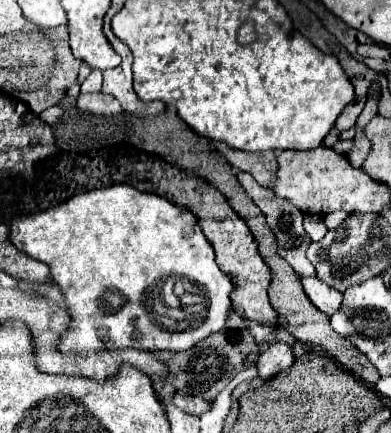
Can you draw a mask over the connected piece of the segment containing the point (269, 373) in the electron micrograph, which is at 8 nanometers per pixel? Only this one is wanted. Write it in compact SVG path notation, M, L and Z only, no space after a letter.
M274 342L274 344L270 344L270 348L268 348L266 352L262 352L260 358L258 358L258 364L256 364L258 376L260 376L262 380L270 380L270 378L274 378L278 372L290 368L292 362L294 362L294 354L292 354L290 346L284 344L284 342Z

